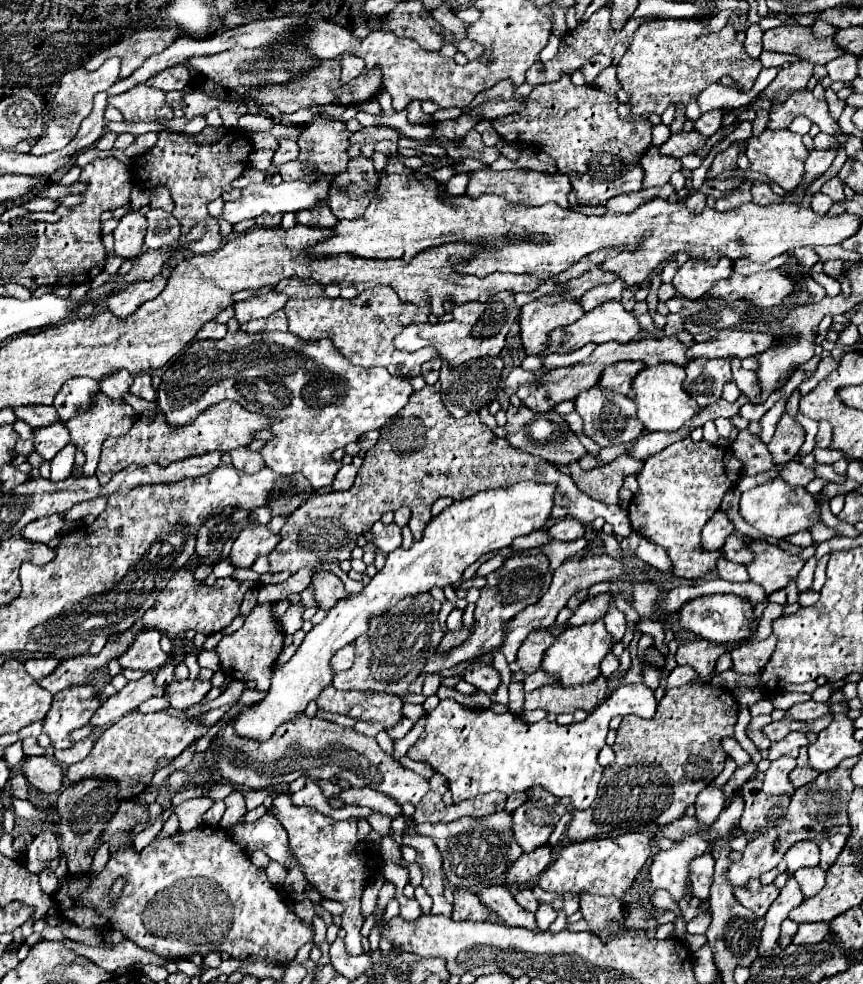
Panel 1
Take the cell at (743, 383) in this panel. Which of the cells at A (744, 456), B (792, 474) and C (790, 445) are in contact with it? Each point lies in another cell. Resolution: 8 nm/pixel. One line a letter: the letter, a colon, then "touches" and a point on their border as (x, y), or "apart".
A: apart
B: apart
C: apart

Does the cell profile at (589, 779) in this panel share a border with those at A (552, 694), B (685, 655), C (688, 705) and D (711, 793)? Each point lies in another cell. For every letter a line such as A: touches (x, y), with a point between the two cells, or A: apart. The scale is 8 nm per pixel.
A: touches (597, 705)
B: apart
C: touches (595, 796)
D: apart

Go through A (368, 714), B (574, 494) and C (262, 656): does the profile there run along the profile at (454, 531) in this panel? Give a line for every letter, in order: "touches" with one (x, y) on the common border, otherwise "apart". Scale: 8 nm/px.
A: touches (323, 690)
B: touches (512, 485)
C: touches (270, 676)

